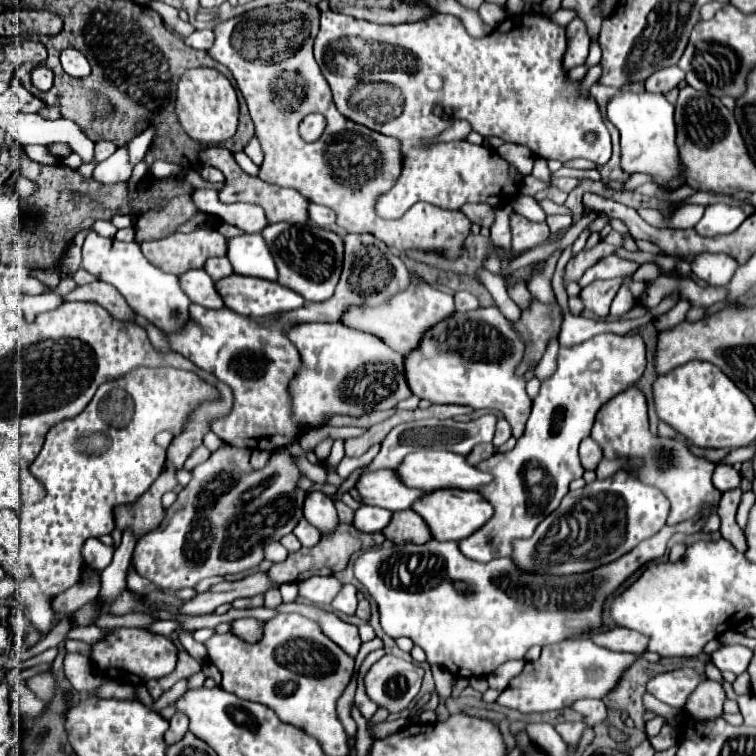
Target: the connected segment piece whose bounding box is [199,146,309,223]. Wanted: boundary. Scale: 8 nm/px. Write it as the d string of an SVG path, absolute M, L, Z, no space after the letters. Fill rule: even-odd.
M211 146L205 147L199 152L200 161L203 164L210 164L219 169L225 176L225 189L219 191L219 199L223 203L235 203L235 201L243 201L243 203L253 203L263 207L263 211L267 213L267 221L269 223L279 223L279 221L287 221L287 223L307 223L309 221L309 201L295 189L287 189L287 187L279 187L273 183L265 183L259 177L251 177L243 171L236 163L233 153L226 148Z

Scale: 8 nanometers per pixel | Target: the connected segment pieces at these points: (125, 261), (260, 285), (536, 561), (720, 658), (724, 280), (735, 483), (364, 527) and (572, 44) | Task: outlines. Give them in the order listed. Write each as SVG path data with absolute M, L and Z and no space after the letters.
M89 231L83 243L83 263L81 267L89 273L93 273L97 279L111 283L117 287L117 291L127 299L131 309L137 315L147 317L153 325L157 325L165 333L179 333L189 323L189 297L185 297L185 291L179 285L179 277L173 273L165 273L163 269L157 269L143 253L141 247L131 241L123 243L117 239L105 239L99 237L95 231Z
M229 275L219 279L215 285L225 301L225 307L253 319L273 317L283 311L297 309L305 303L301 295L279 285L277 281Z
M621 469L607 479L597 479L579 491L569 491L561 505L537 525L533 537L515 539L511 559L525 573L579 575L617 561L641 541L659 533L669 517L669 499L661 489L645 485Z
M725 645L711 653L711 661L719 671L733 671L735 675L747 671L753 653L743 645Z
M699 253L693 259L695 277L717 287L727 285L735 269L737 269L737 261L727 253Z
M717 465L715 467L715 473L713 473L713 485L725 493L725 491L731 491L731 489L737 489L741 485L741 473L735 471L733 467L729 465Z
M361 505L361 509L355 511L355 527L365 533L383 531L389 525L389 519L393 519L393 513L381 507Z
M579 17L573 19L567 25L567 53L563 57L563 67L573 69L577 65L583 65L589 55L589 43L591 37L587 33L585 21L581 21Z

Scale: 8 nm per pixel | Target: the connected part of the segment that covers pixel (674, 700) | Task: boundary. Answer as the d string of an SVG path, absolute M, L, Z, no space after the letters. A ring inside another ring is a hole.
M683 667L669 673L659 673L647 683L647 691L659 701L671 707L685 707L689 695L703 683L707 677L699 675L695 669Z

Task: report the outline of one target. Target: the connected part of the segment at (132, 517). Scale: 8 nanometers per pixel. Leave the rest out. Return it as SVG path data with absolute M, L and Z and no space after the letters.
M167 463L163 473L157 477L157 481L151 485L151 489L139 497L137 503L115 507L115 511L113 511L115 513L115 525L121 531L125 527L131 527L137 539L143 533L147 533L149 529L155 529L155 525L159 525L161 517L163 517L161 497L163 497L163 493L171 491L175 485L177 485L175 467L171 463Z

